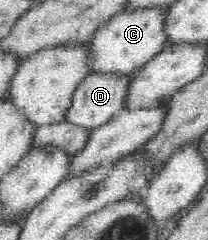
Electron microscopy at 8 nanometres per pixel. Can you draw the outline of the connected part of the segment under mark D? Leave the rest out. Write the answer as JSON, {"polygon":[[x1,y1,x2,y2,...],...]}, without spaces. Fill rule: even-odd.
{"polygon":[[87,75,73,91,64,120,92,131,105,124,122,108,130,76]]}

